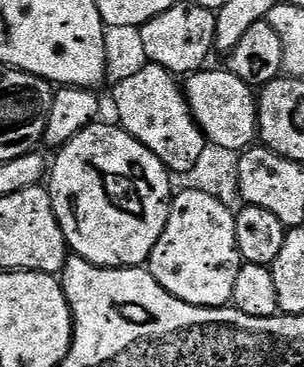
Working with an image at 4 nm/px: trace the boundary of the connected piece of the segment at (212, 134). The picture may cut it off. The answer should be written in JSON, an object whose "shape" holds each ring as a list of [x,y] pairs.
{"shape":[[[204,68],[186,79],[185,93],[191,115],[210,145],[242,152],[256,141],[259,133],[259,103],[256,91],[247,86],[245,80],[237,80],[237,76],[230,74],[226,68],[211,69]]]}

